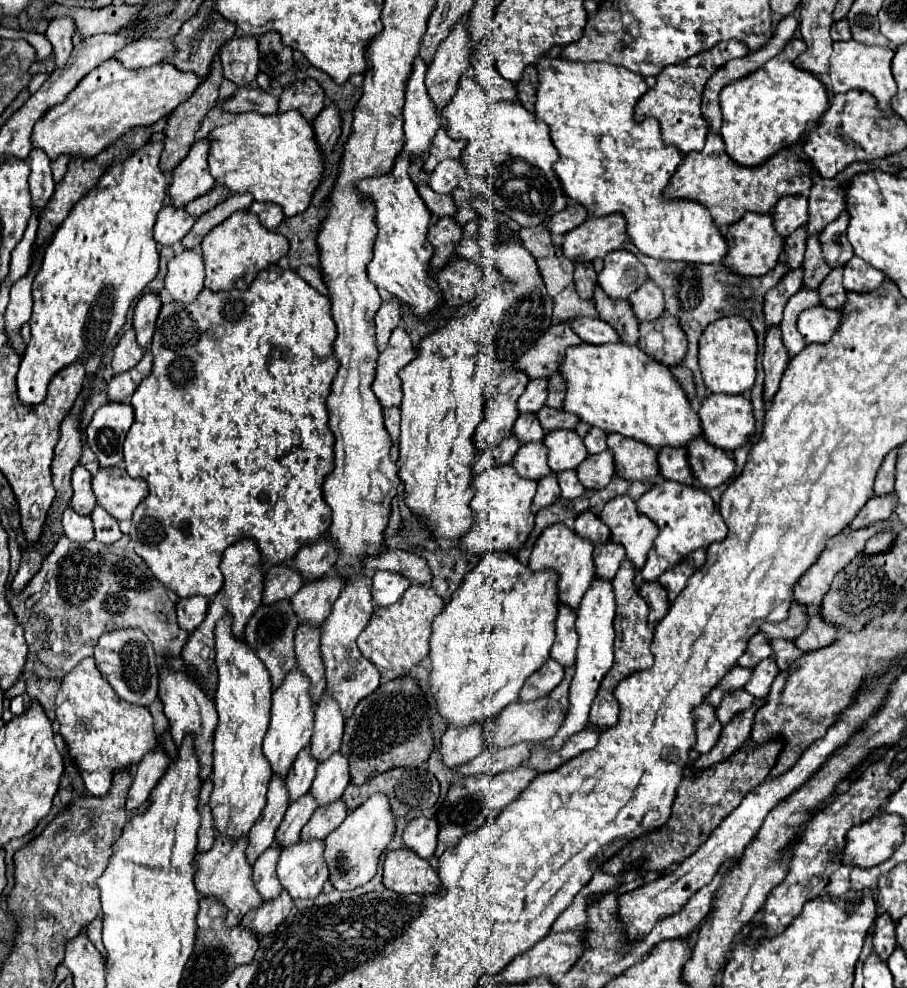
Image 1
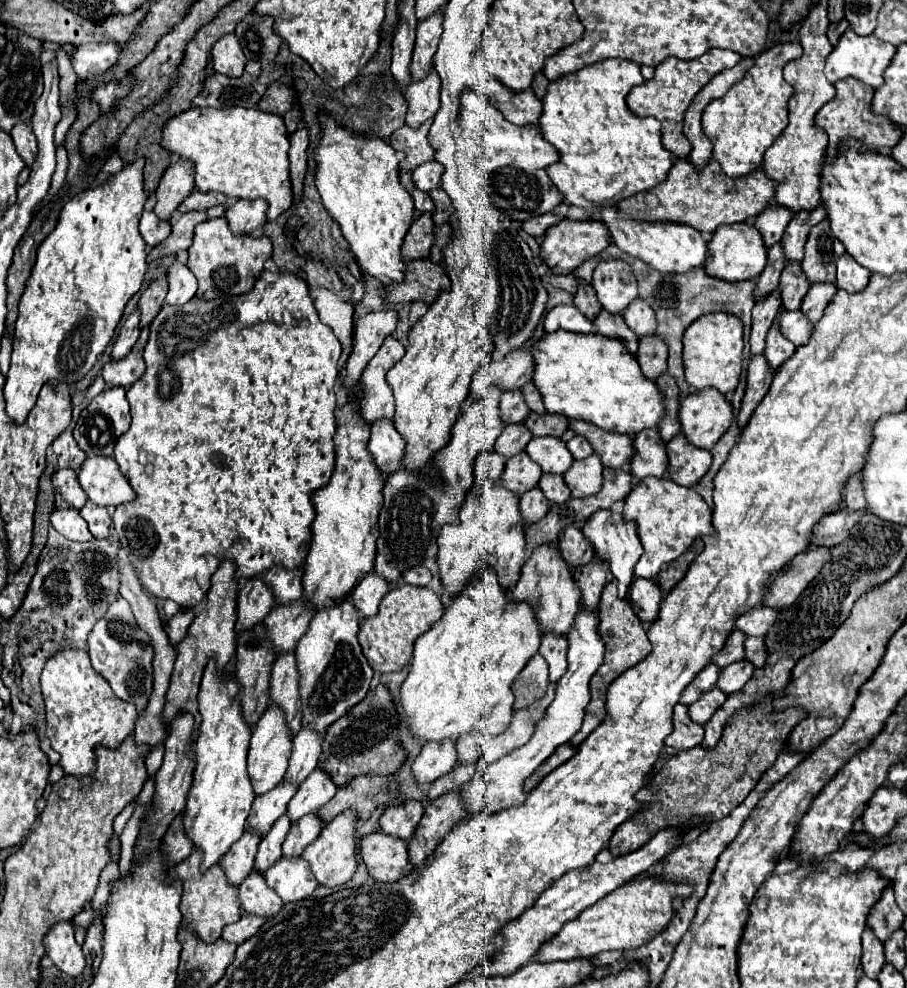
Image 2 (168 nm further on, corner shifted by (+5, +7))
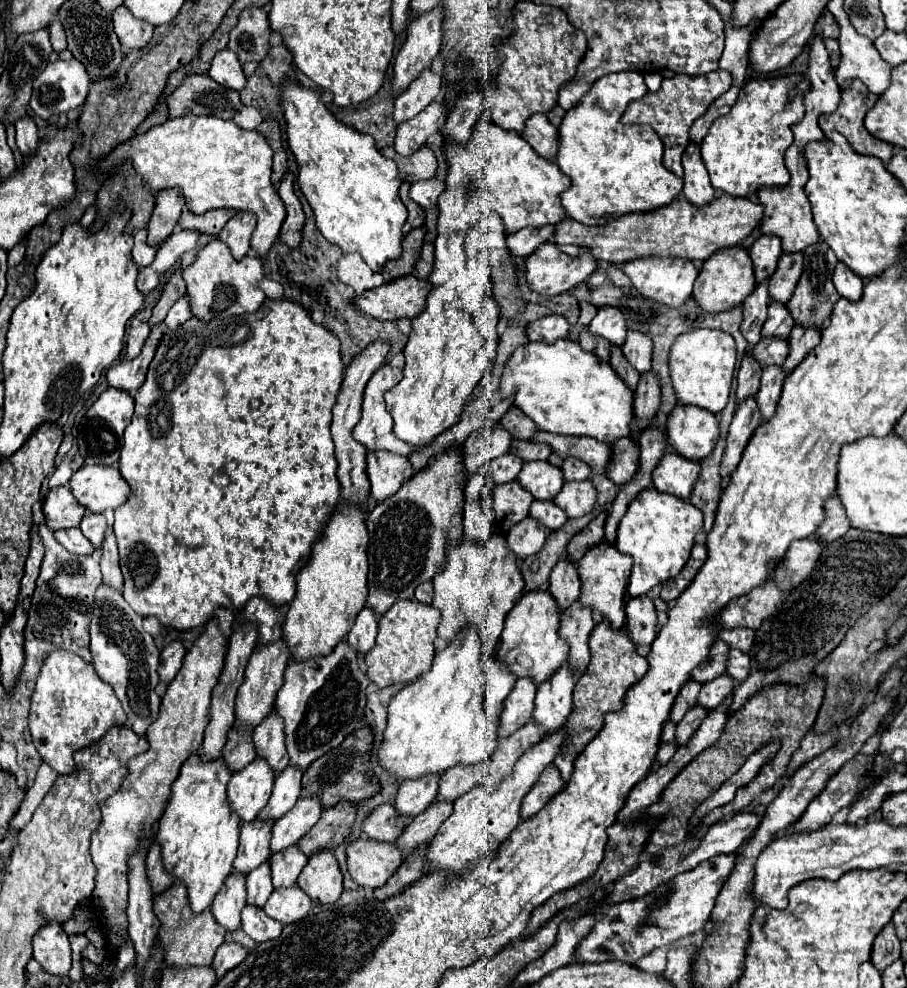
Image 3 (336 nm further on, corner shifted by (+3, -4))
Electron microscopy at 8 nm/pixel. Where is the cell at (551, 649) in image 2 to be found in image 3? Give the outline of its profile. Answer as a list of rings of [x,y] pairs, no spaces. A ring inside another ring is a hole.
[[[567,665],[559,667],[547,681],[539,685],[533,721],[543,725],[543,729],[555,731],[567,721],[573,711],[573,687],[575,677]]]

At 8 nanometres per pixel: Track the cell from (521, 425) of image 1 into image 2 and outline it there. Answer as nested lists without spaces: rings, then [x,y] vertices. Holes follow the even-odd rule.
[[[509,424],[505,426],[505,430],[501,432],[501,436],[497,438],[495,442],[495,452],[505,456],[505,458],[511,458],[511,456],[517,456],[521,452],[525,452],[525,446],[527,442],[531,440],[533,436],[529,434],[529,430],[523,426],[523,424]]]

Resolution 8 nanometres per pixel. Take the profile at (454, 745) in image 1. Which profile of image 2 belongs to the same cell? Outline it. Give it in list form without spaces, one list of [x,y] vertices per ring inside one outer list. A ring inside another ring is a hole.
[[[455,740],[431,742],[421,748],[421,754],[411,764],[411,774],[417,784],[431,784],[445,776],[457,764]]]

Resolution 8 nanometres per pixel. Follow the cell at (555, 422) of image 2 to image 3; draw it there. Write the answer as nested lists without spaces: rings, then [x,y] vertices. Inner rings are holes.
[[[513,439],[511,443],[511,453],[519,455],[523,461],[533,461],[533,459],[547,459],[551,455],[551,445],[547,443],[533,443],[533,441],[523,441],[523,439]]]

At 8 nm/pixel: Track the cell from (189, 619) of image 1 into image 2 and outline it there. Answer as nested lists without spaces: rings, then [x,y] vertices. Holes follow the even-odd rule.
[[[181,610],[177,616],[169,618],[169,622],[165,624],[165,632],[167,632],[169,642],[173,646],[177,646],[185,638],[187,628],[189,628],[191,622],[193,622],[193,612],[191,610]]]

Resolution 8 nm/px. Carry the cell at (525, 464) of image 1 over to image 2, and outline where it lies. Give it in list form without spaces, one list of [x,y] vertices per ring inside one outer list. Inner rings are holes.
[[[523,452],[523,454],[517,454],[507,460],[499,482],[503,488],[521,496],[523,492],[529,492],[531,488],[537,486],[541,474],[543,474],[541,468],[537,464],[533,464],[533,460]]]

